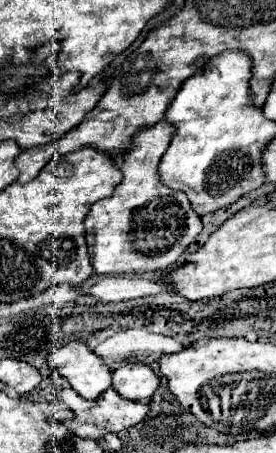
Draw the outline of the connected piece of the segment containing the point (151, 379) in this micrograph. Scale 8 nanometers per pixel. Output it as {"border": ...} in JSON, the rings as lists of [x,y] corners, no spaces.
{"border":[[[127,363],[121,369],[113,371],[113,389],[123,399],[147,403],[157,387],[159,377],[145,363]]]}

